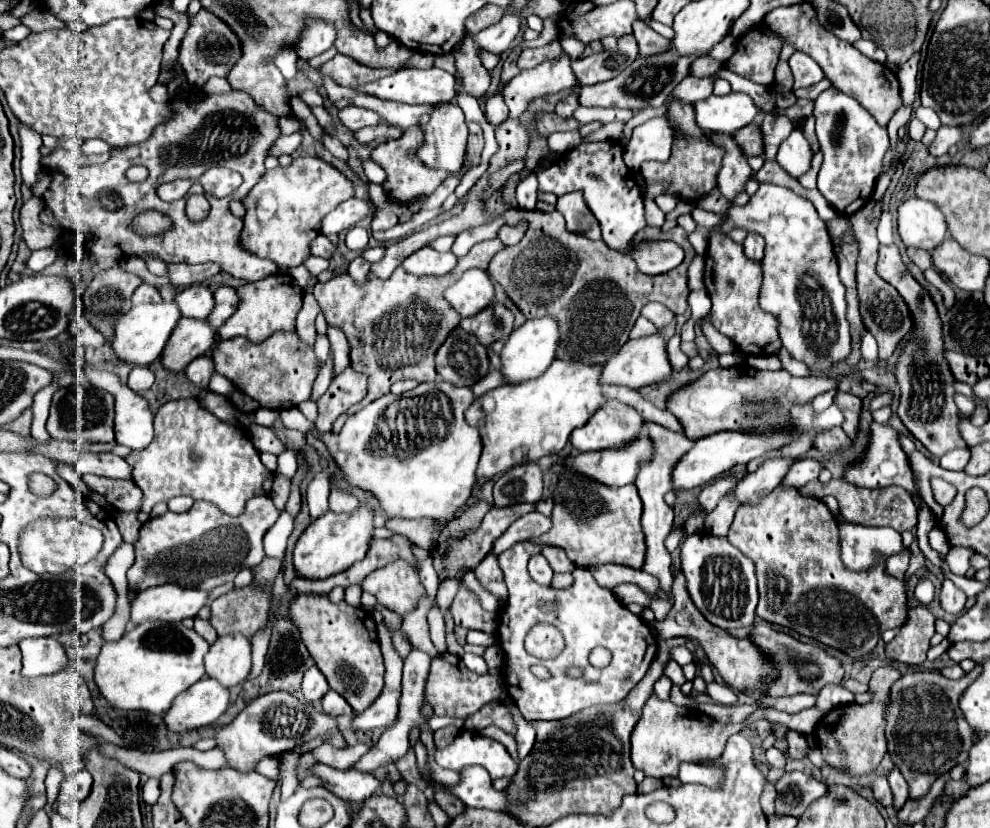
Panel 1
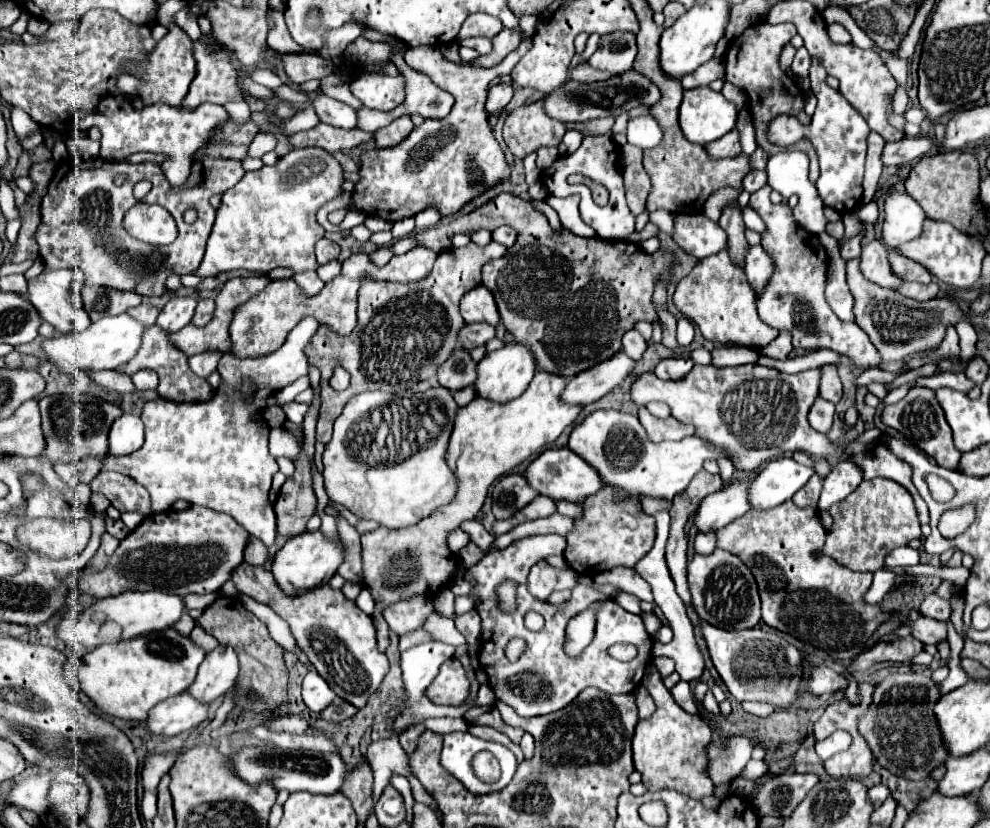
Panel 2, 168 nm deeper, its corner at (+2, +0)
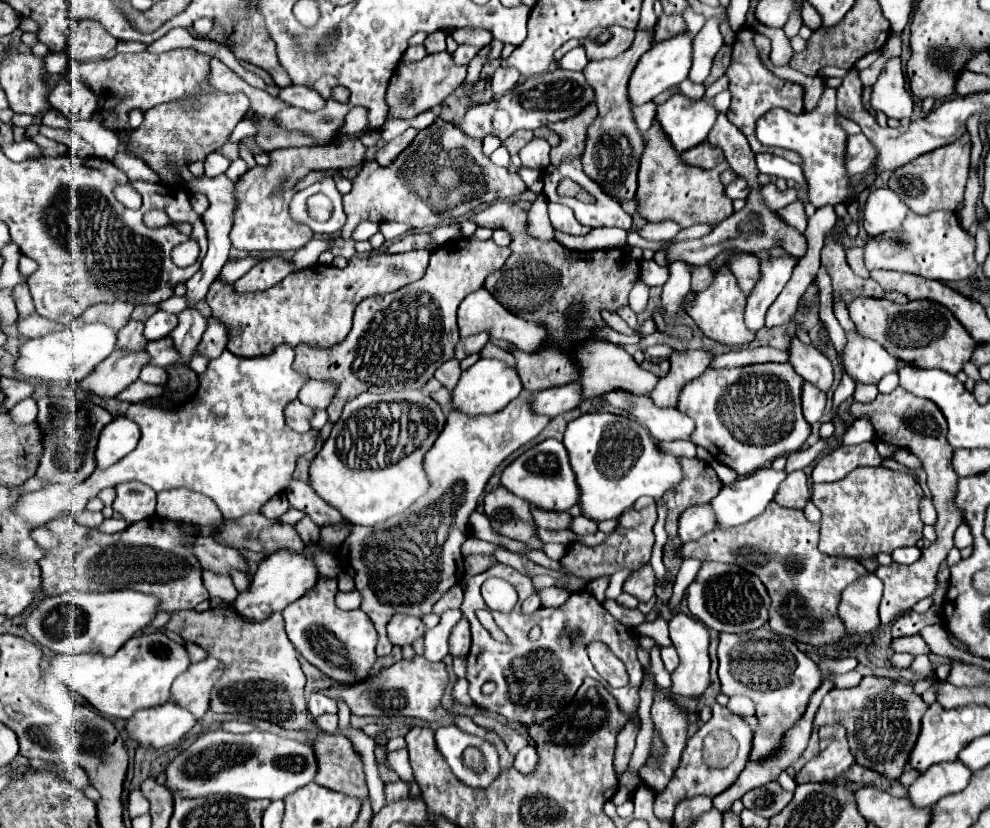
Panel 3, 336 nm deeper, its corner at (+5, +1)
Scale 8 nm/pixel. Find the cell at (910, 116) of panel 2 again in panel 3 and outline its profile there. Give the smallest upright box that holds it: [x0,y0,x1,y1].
[871,58,913,122]

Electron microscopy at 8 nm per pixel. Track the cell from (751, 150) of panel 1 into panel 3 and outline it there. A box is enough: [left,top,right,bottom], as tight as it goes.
[683,144,723,168]

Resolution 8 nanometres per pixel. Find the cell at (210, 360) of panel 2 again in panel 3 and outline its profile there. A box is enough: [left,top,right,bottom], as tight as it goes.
[195,318,227,360]

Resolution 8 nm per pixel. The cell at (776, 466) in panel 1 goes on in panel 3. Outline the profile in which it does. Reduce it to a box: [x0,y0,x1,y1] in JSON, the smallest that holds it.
[679,504,715,542]

